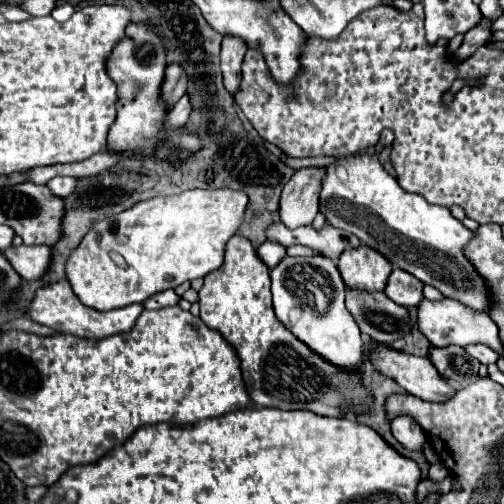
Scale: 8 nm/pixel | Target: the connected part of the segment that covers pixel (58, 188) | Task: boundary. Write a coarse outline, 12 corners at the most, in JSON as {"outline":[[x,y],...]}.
{"outline":[[52,178],[48,188],[60,198],[70,196],[78,178]]}

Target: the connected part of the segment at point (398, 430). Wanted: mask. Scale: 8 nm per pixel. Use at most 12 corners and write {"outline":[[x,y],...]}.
{"outline":[[408,414],[392,420],[392,434],[408,450],[420,450],[426,434]]}

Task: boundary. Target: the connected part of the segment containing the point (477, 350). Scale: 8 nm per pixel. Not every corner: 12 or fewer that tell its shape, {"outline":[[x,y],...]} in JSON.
{"outline":[[484,344],[466,346],[472,358],[482,364],[500,358],[492,348]]}

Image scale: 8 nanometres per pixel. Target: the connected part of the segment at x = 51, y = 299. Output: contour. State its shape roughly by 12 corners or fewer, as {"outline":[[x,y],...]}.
{"outline":[[70,282],[36,292],[34,322],[78,338],[100,340],[128,332],[142,304],[96,312]]}

